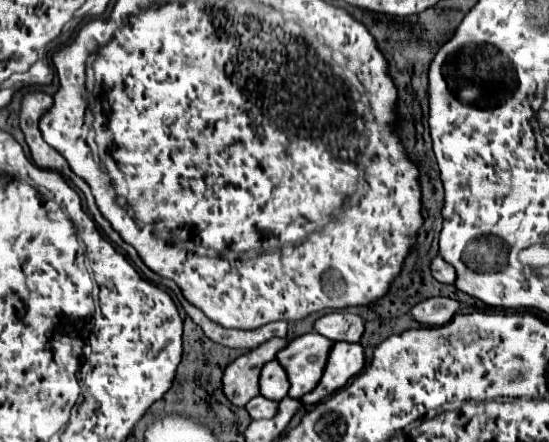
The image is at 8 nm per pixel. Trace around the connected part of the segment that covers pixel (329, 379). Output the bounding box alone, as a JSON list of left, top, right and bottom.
[302,342,366,404]

